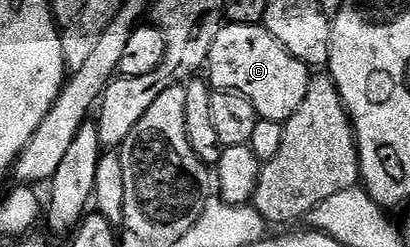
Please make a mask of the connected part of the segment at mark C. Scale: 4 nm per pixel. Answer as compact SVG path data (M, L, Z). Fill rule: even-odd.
M227 22L217 32L217 40L213 40L213 48L207 57L205 74L214 89L237 92L241 96L245 96L245 100L249 100L249 104L253 104L253 108L259 113L260 118L282 123L288 122L293 116L293 112L297 112L297 108L301 108L301 100L305 100L305 92L313 77L312 71L307 65L293 57L281 44L277 44L277 40L267 31L266 26L262 24L250 26L236 22Z

